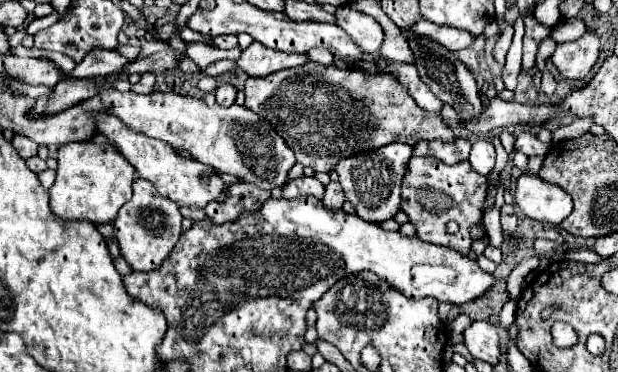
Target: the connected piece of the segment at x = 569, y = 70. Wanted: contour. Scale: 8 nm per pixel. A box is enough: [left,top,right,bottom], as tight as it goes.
[552,32,600,78]

